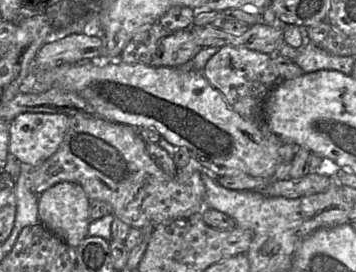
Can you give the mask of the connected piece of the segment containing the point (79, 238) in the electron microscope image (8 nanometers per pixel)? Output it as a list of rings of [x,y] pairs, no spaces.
[[[58,183],[39,196],[40,223],[76,249],[87,237],[90,203],[79,184]]]

